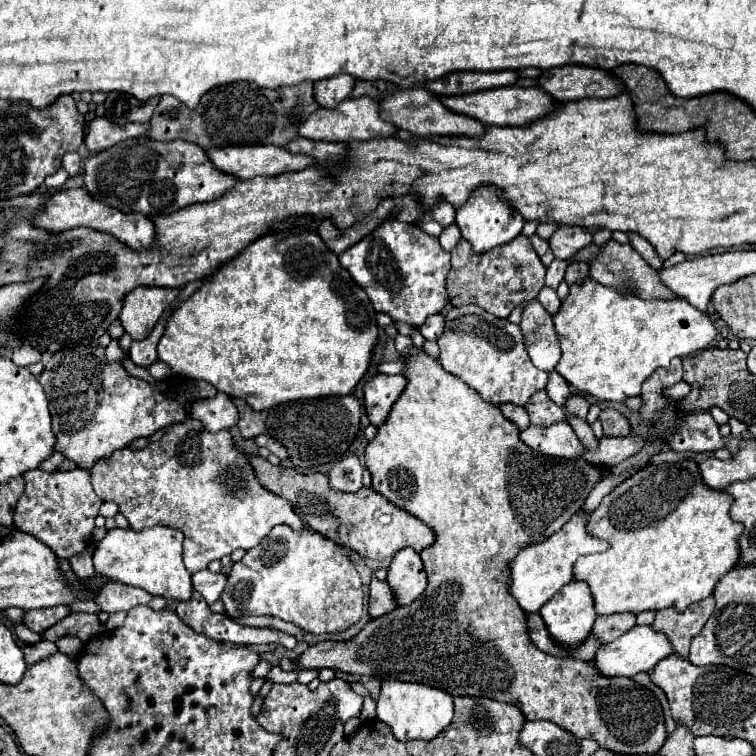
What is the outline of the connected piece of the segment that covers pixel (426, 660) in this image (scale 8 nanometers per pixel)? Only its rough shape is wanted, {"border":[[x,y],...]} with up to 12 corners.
{"border":[[411,349],[365,449],[429,585],[303,669],[517,705],[655,753],[629,677],[539,651],[509,591],[597,467]]}

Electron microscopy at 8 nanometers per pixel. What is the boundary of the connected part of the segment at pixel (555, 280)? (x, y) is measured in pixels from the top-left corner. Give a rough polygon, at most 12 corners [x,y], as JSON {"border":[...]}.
{"border":[[563,259],[547,267],[545,285],[557,289],[563,281],[567,263]]}

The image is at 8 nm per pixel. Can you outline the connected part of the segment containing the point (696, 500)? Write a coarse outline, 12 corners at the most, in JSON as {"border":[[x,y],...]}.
{"border":[[691,459],[593,511],[575,563],[599,615],[683,611],[741,557],[733,499]]}

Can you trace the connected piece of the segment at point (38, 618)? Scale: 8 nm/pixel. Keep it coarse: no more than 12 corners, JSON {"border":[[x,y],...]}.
{"border":[[67,607],[25,611],[31,631],[45,631],[69,615]]}

